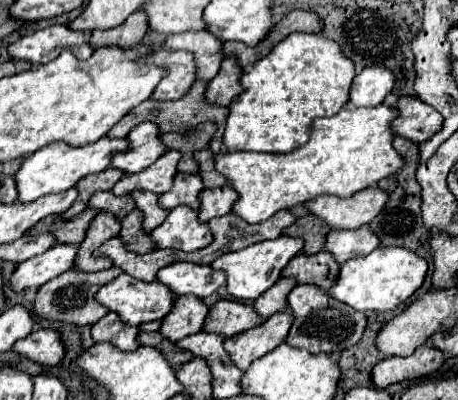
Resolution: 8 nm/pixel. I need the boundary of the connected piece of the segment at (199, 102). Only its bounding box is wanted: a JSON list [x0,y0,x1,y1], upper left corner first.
[109,81,229,137]

